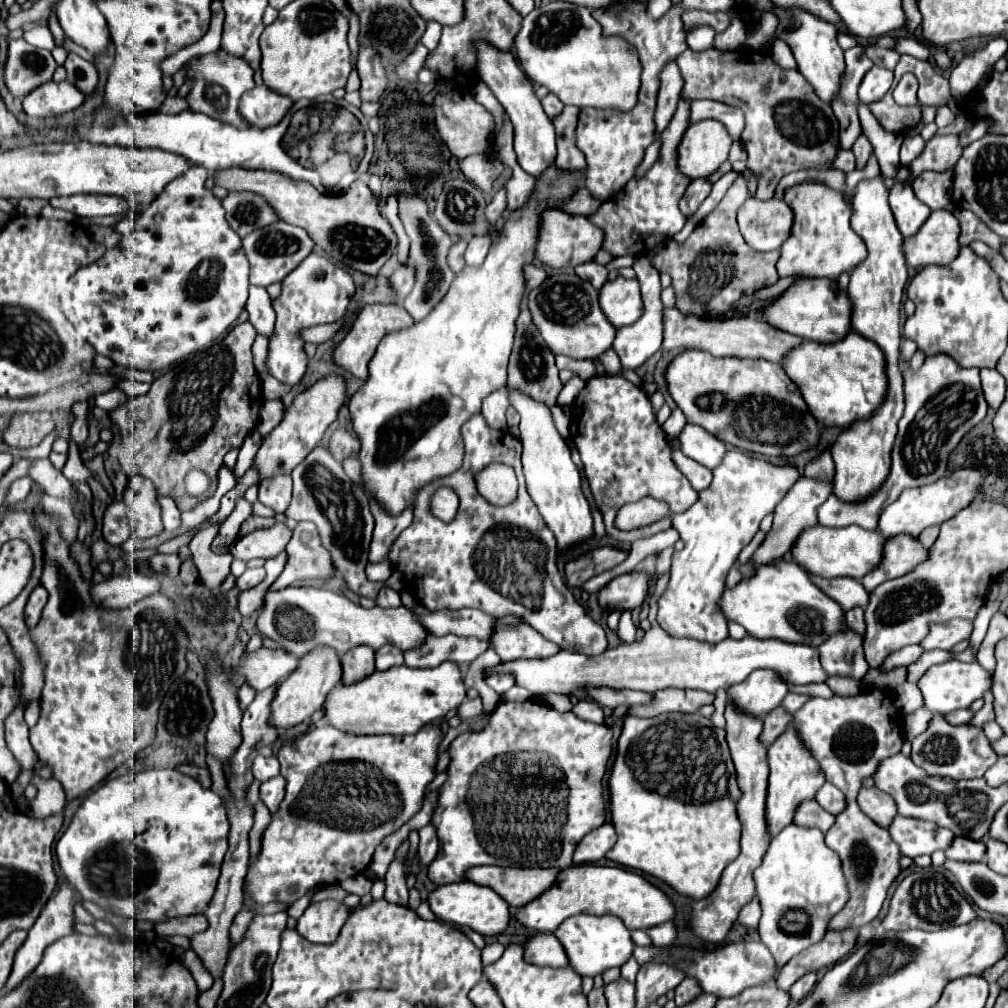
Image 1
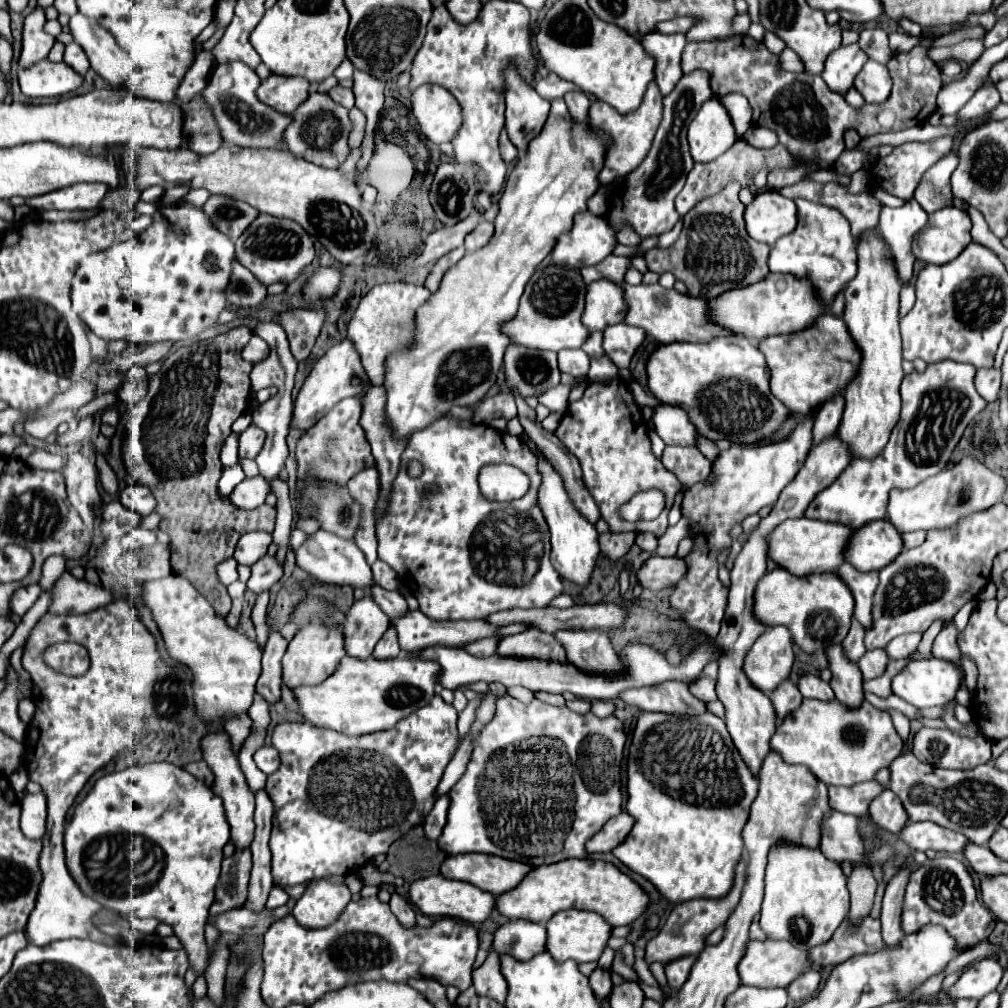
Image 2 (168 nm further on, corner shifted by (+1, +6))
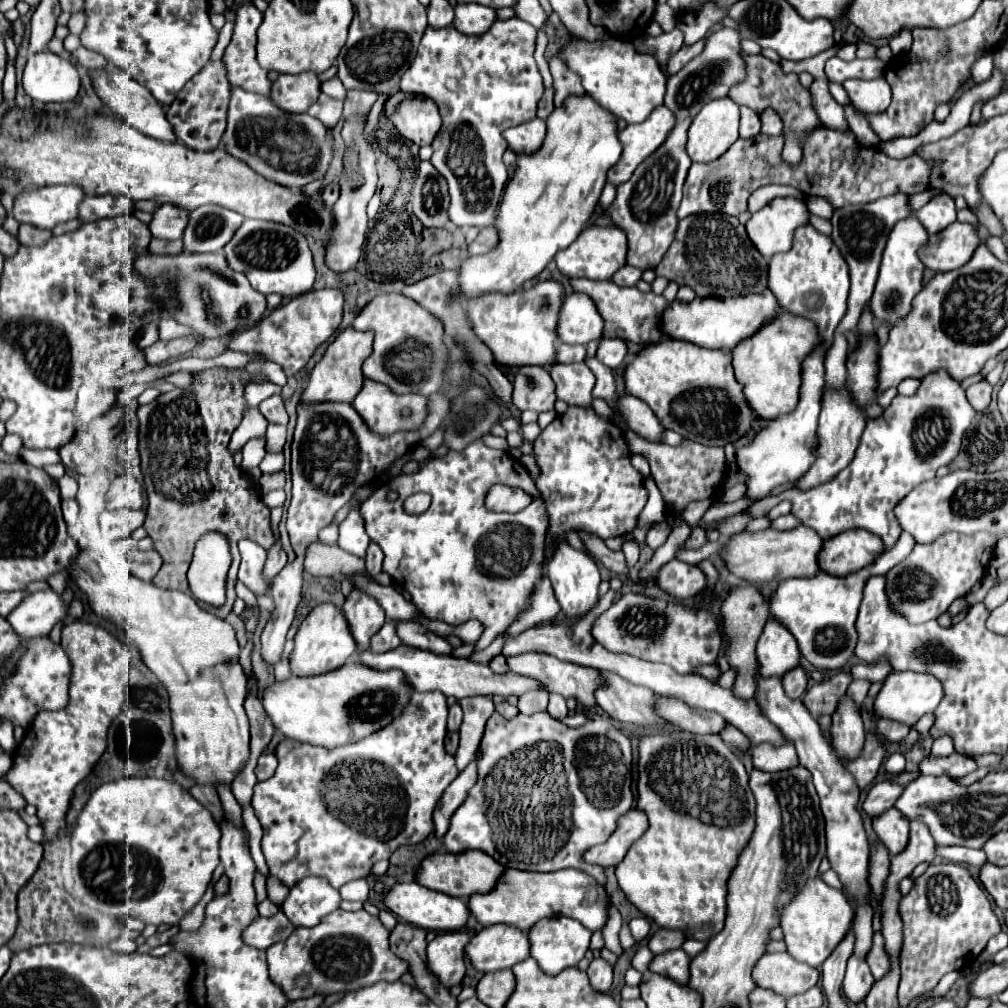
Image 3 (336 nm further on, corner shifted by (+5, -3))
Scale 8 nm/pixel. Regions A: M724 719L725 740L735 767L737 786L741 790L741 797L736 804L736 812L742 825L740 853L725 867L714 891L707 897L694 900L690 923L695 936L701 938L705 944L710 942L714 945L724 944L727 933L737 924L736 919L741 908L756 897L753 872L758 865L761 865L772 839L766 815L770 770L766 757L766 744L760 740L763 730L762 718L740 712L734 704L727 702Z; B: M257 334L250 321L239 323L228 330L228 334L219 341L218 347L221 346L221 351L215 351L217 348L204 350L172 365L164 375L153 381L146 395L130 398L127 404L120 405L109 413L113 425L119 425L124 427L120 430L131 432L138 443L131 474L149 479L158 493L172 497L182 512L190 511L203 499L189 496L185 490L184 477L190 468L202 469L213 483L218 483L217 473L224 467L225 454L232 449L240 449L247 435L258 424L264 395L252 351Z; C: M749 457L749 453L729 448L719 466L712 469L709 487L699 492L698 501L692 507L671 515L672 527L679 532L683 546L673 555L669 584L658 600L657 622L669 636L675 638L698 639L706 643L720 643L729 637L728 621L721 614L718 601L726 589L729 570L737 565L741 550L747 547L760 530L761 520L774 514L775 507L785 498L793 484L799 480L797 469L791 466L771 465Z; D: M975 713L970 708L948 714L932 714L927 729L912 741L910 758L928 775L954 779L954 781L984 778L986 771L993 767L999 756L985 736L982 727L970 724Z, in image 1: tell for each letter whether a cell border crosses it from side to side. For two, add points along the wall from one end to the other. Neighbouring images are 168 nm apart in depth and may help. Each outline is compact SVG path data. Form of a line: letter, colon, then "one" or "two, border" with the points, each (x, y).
A: one
B: one
C: one
D: two, border (945, 714), (944, 716), (953, 724), (969, 724)

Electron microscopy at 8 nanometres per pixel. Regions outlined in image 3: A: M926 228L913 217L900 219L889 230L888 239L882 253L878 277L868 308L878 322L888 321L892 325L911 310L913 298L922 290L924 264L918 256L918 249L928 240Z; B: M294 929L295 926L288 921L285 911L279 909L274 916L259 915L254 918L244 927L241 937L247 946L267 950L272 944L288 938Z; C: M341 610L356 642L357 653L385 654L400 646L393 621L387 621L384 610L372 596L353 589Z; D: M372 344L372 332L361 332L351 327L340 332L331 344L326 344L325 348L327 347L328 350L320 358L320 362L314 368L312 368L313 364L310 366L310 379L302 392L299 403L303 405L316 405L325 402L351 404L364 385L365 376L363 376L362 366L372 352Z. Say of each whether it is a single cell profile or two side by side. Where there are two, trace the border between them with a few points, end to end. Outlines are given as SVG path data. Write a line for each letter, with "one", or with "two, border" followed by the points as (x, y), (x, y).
A: one
B: one
C: two, border (386, 620), (370, 639), (369, 650)
D: one

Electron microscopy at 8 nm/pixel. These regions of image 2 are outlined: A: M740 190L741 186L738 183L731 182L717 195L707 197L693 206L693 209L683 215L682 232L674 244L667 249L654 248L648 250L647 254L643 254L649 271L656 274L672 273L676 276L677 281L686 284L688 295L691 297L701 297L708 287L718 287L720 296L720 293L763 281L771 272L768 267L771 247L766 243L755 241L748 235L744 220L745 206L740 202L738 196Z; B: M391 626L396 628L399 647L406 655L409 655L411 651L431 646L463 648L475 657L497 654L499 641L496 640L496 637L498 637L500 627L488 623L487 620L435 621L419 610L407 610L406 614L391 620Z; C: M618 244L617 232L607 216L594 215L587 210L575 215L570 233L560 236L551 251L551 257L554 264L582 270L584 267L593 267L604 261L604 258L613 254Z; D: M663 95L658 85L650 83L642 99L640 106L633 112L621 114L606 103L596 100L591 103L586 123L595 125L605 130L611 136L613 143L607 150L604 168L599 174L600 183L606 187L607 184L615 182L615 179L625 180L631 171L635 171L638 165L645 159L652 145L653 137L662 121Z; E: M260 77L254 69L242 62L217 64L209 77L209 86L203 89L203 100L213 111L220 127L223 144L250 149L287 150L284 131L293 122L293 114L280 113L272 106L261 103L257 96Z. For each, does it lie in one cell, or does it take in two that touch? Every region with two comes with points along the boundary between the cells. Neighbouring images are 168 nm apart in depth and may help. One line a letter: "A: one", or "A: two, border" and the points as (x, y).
A: one
B: two, border (495, 639), (486, 637), (474, 640), (463, 648)
C: one
D: one
E: one

